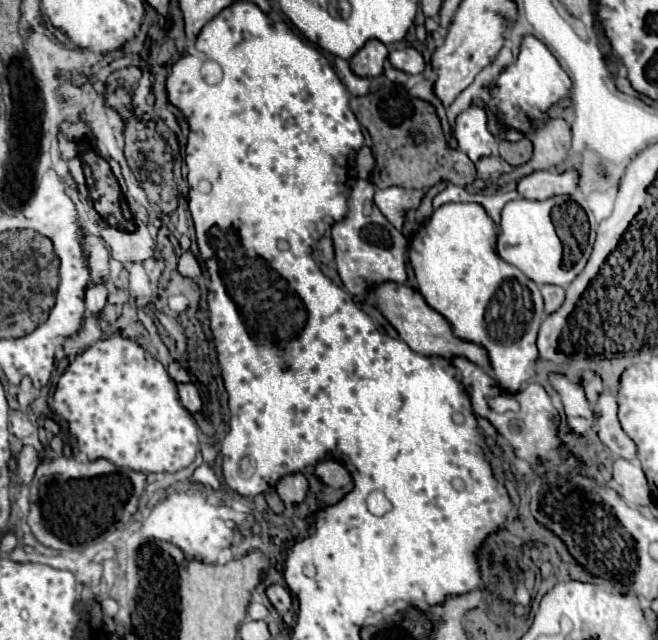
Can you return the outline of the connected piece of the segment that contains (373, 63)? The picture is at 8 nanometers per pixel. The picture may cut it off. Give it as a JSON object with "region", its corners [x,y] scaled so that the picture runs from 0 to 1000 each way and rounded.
{"region":[[[558,66],[536,91],[533,91],[533,109],[543,119],[567,122],[582,113],[582,100],[588,94],[588,75],[579,66]]]}

